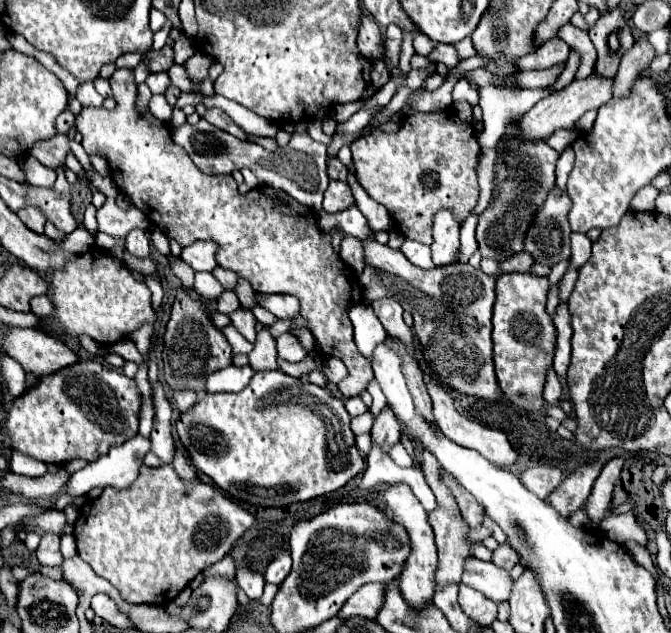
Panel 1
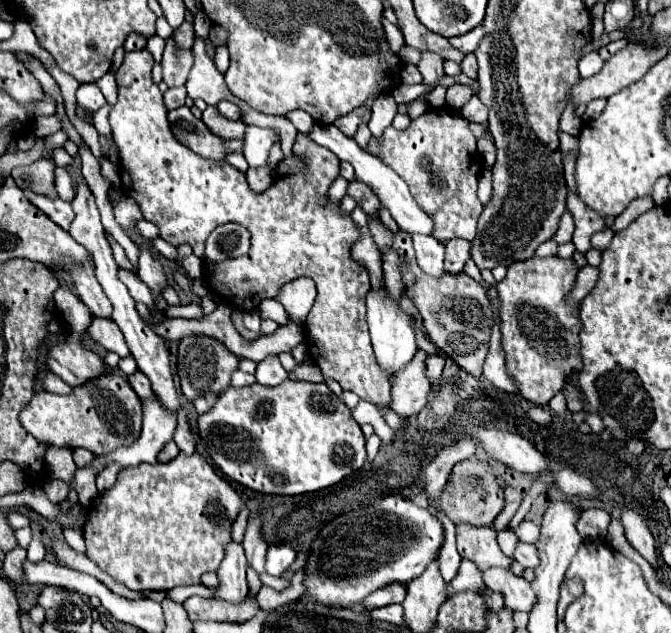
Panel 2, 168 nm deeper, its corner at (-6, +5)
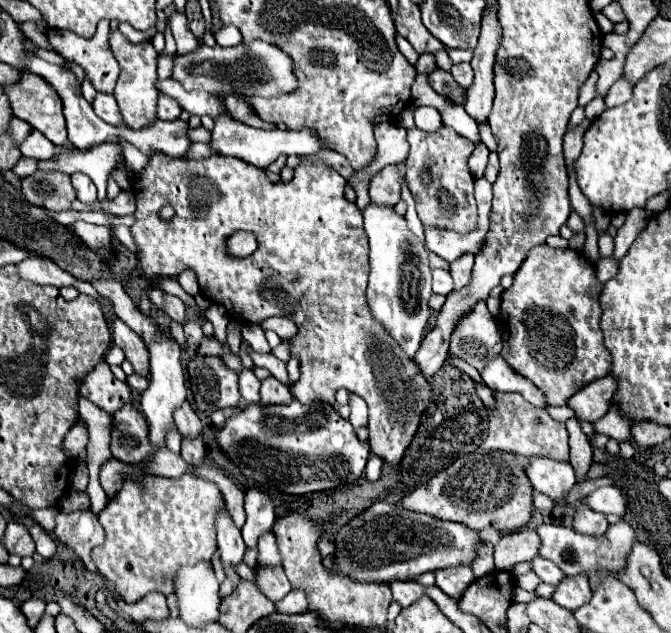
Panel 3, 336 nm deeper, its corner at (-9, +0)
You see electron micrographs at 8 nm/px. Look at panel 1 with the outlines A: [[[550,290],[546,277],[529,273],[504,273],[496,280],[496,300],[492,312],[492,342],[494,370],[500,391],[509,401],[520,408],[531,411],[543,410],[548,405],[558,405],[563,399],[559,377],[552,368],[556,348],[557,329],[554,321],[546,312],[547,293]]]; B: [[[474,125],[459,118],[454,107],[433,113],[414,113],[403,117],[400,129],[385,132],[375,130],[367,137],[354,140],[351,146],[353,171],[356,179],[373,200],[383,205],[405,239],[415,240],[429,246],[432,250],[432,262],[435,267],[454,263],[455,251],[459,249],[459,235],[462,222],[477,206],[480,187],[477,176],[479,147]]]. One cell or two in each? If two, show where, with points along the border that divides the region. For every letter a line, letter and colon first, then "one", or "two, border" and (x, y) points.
A: two, border (551, 365), (546, 370), (541, 395), (545, 405)
B: two, border (462, 221), (447, 207), (440, 208), (432, 217), (430, 246)

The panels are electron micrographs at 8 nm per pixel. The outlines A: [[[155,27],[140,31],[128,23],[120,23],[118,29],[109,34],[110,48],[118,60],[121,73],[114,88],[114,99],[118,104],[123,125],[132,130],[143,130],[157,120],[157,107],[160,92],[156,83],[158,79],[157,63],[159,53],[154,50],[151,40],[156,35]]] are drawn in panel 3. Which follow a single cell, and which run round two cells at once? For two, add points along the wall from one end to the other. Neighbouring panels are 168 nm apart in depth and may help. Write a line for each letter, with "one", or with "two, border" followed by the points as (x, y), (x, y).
A: two, border (116, 29), (133, 44), (143, 41), (150, 42)

